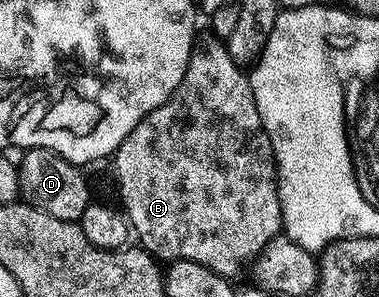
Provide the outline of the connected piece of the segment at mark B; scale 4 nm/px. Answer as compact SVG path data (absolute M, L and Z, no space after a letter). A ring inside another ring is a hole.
M208 35L209 37L205 37L196 42L194 44L193 50L191 51L191 55L189 56L189 62L187 63L187 71L183 71L183 83L179 83L179 87L174 93L170 94L167 99L167 103L163 103L159 107L155 107L155 111L151 111L150 113L144 114L141 120L134 124L133 128L126 132L125 138L123 139L123 143L118 145L117 151L115 154L115 160L117 160L117 183L121 187L121 199L125 203L123 206L123 212L131 226L132 232L135 234L136 240L137 237L139 240L140 248L144 249L145 252L153 254L154 258L158 262L161 263L172 263L174 261L194 261L195 263L199 263L203 267L207 267L211 271L215 271L220 277L226 279L233 279L233 276L236 275L237 271L241 267L241 263L243 260L251 259L255 257L258 253L260 253L268 241L278 236L282 232L283 226L281 223L281 196L279 195L279 191L277 190L277 160L275 159L275 155L273 154L273 148L271 147L271 139L267 135L267 131L263 127L263 123L261 122L261 116L259 115L259 107L255 107L255 95L251 91L251 87L249 86L249 78L247 76L246 70L237 66L234 61L231 59L231 55L229 54L229 46L226 44L222 38L216 35Z

